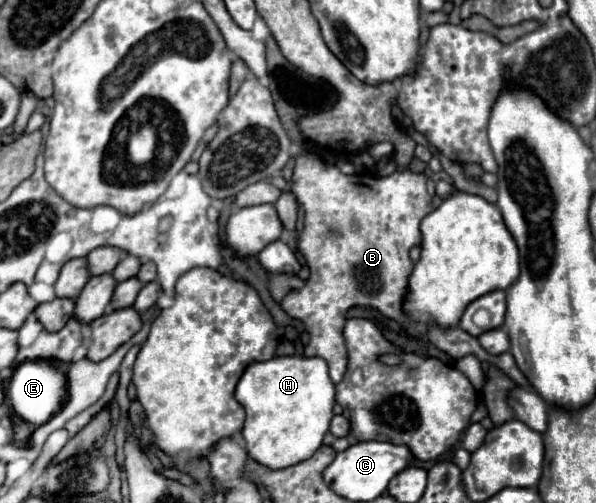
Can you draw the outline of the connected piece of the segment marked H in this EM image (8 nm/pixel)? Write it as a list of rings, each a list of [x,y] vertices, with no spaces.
[[[284,355],[250,363],[238,381],[236,399],[246,409],[242,437],[250,459],[270,469],[284,469],[310,459],[322,445],[334,417],[336,389],[324,359]]]

